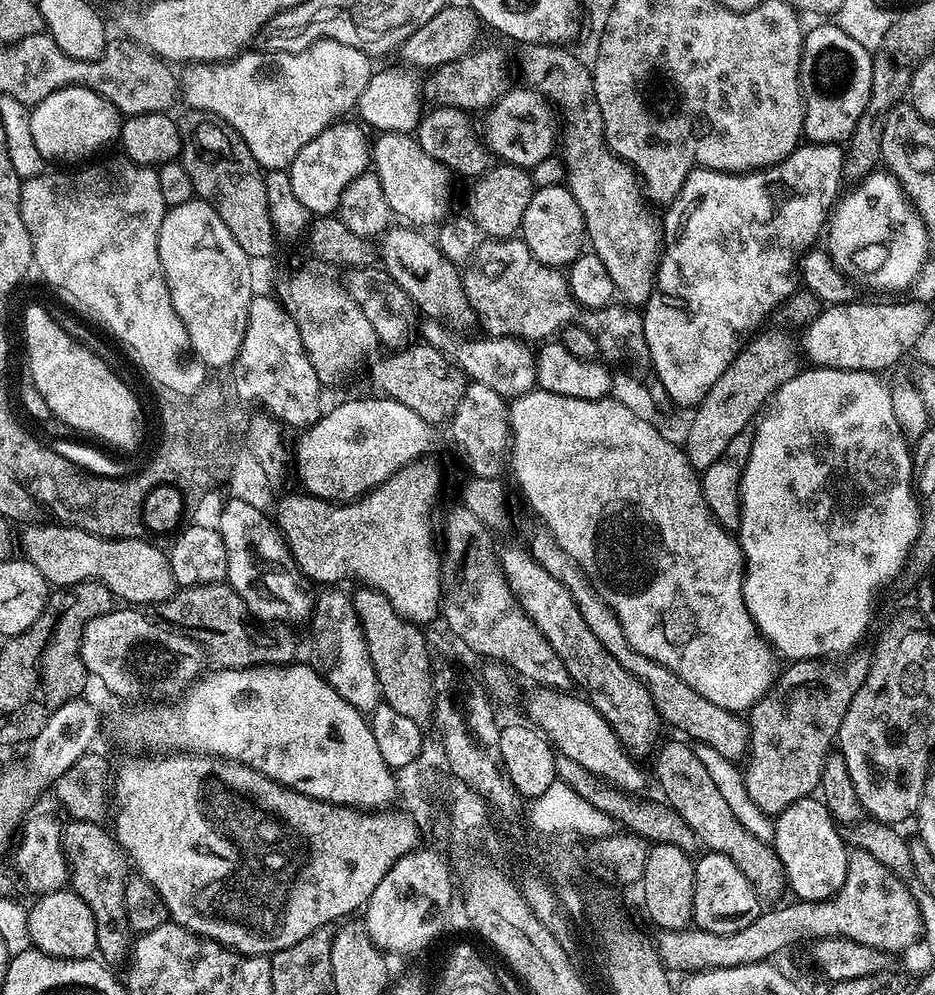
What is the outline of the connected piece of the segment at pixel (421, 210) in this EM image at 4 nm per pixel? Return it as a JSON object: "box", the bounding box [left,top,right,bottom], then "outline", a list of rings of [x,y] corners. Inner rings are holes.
{"box":[370,132,453,226],"outline":[[[407,132],[377,135],[370,148],[370,164],[378,182],[382,182],[382,194],[386,194],[388,210],[393,217],[401,216],[404,219],[401,221],[412,226],[424,226],[420,224],[435,225],[449,215],[453,173],[442,166],[442,162],[434,162],[434,158],[422,150],[415,135]]]}

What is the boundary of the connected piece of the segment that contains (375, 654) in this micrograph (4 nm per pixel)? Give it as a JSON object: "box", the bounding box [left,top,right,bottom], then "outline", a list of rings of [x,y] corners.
{"box":[351,586,433,726],"outline":[[[363,586],[357,587],[355,590],[357,592],[351,593],[352,605],[358,614],[360,624],[364,627],[366,646],[370,650],[370,662],[374,662],[374,670],[378,674],[378,686],[383,703],[389,704],[404,719],[401,721],[412,726],[424,726],[424,723],[429,723],[433,719],[433,697],[431,660],[428,657],[427,642],[424,639],[423,631],[396,613],[394,606],[390,606],[388,599],[378,590]]]}

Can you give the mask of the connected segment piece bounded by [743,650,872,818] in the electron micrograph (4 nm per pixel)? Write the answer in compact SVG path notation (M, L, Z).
M860 651L847 653L841 664L835 664L832 658L791 661L789 668L777 675L769 692L747 713L749 760L748 768L746 764L743 769L744 781L750 798L766 815L775 818L786 806L819 789L822 766L837 743L842 718L846 718L850 702L870 670L871 651Z

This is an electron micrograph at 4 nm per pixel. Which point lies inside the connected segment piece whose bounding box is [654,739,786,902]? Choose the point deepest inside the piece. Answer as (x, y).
(685, 785)

